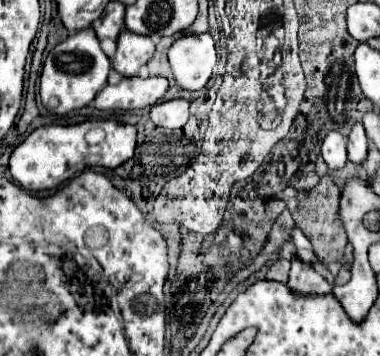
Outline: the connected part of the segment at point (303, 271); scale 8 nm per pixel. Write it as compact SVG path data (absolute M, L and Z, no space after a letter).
M293 257L293 267L289 275L289 287L299 291L299 293L331 293L329 285L319 285L317 273L311 263L305 263L299 257Z

